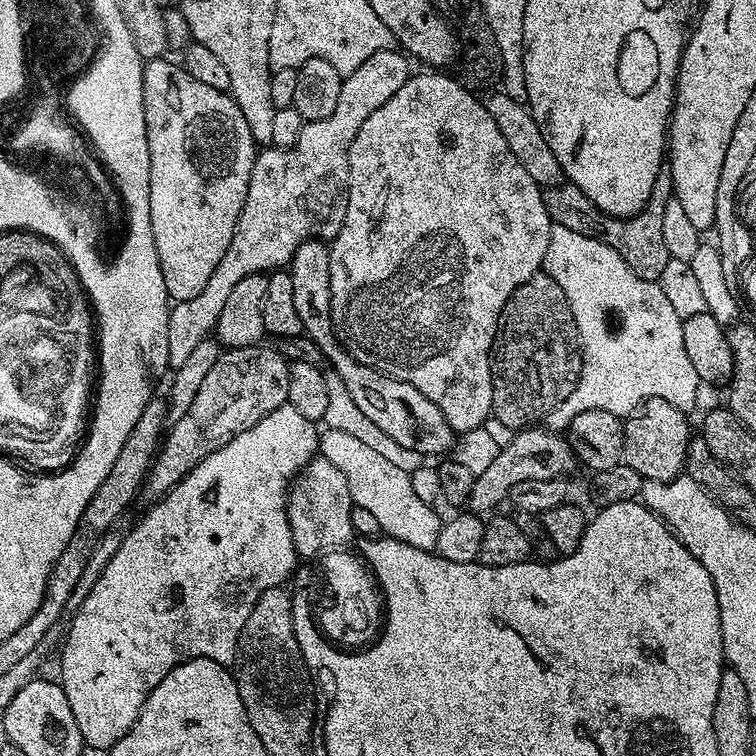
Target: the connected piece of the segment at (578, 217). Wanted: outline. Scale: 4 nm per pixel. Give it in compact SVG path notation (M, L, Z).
M662 170L656 179L656 191L648 199L648 205L637 216L631 218L608 218L604 213L578 190L578 186L561 182L543 189L546 210L553 224L566 226L566 230L574 230L574 234L592 236L595 240L603 240L620 255L627 268L631 268L638 278L659 281L662 270L666 270L669 254L666 241L662 235L662 214L666 210L666 202L673 199L672 174Z

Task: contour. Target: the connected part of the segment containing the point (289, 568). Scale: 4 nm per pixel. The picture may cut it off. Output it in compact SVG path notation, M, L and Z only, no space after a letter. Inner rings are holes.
M285 402L282 406L270 410L270 414L266 414L258 422L254 422L250 430L242 430L238 438L230 438L226 446L214 450L206 458L199 460L163 498L153 503L156 505L133 526L132 533L117 546L116 553L109 558L108 565L101 570L100 577L93 582L92 589L85 594L84 601L81 602L80 609L77 610L76 617L72 620L72 625L67 625L66 635L59 649L61 652L58 683L64 689L66 698L70 702L70 710L74 710L74 722L78 722L78 730L89 749L113 748L134 726L150 690L154 690L154 686L158 686L158 682L162 682L164 675L174 670L174 666L194 658L210 658L225 666L235 661L236 643L240 637L240 631L244 628L246 618L252 613L250 602L255 601L258 593L281 587L285 583L283 580L291 581L297 571L298 557L294 538L290 534L286 507L288 485L297 471L317 455L319 447L320 432L317 425L311 420L302 418L302 414L298 414L298 410L294 410L292 404Z

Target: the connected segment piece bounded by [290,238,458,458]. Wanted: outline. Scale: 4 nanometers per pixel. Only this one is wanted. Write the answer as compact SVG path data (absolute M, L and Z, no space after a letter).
M315 238L302 242L294 254L290 271L294 282L294 306L298 309L298 318L302 318L303 335L310 337L321 348L331 371L336 372L346 390L350 390L350 398L354 398L358 410L362 410L362 414L366 414L366 418L375 422L385 434L390 434L394 442L406 446L406 450L418 450L425 458L440 458L451 453L458 440L457 433L448 425L438 406L434 406L434 402L422 394L422 390L410 382L387 376L377 368L359 364L336 339L332 326L329 245Z

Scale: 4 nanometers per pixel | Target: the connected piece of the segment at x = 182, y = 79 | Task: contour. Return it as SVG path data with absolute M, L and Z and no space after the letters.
M168 58L145 63L142 94L150 150L150 226L154 230L162 278L166 278L166 290L173 301L198 298L198 294L206 290L206 282L210 282L210 276L230 246L230 238L236 233L238 218L248 197L258 145L252 139L250 126L246 126L242 110L238 110L228 92L205 86L179 63L171 64Z

